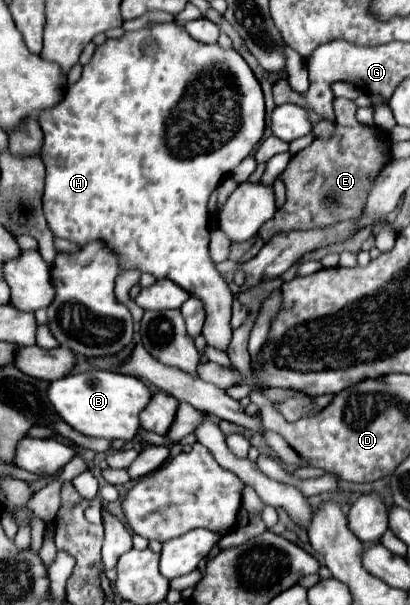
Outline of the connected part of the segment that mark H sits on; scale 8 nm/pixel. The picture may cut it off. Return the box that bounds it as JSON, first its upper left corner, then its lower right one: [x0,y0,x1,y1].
[38,24,266,350]

